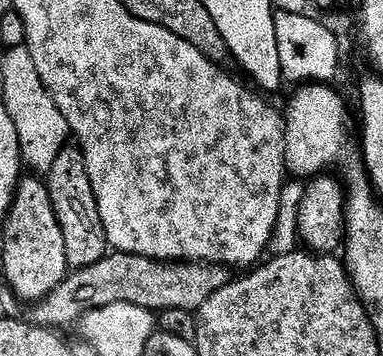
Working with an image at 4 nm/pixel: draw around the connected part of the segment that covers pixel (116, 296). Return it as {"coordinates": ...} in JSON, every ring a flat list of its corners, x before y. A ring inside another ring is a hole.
{"coordinates":[[120,253,106,254,97,263,81,265,73,270,66,274,65,280,54,291,50,291,48,295,44,295,32,304,33,317,31,319,38,327,60,329,59,327,65,327,68,323,73,322,74,324,87,311,93,311,103,305,119,305,120,303,142,307,154,313,162,311,193,313,196,312,198,307,203,306,220,287,224,287,227,282,226,272,221,269,210,269,205,265,158,261,138,255,122,255]]}

